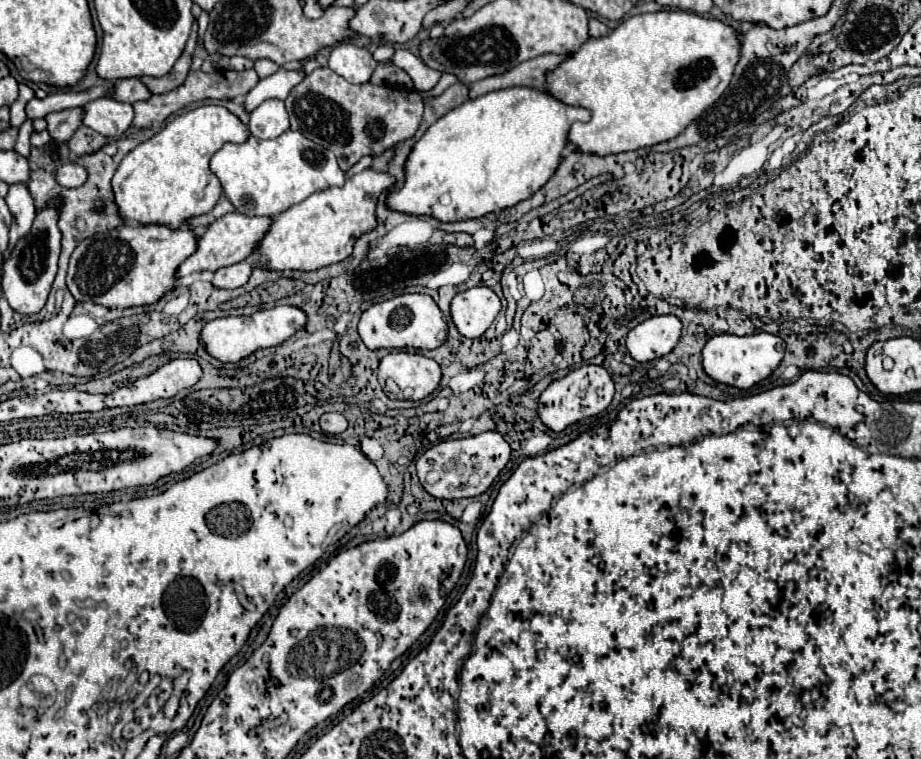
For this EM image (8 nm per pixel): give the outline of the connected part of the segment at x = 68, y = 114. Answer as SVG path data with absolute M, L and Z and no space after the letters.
M83 107L49 113L45 117L45 121L47 121L47 131L53 137L53 141L55 143L65 143L65 141L71 139L71 135L83 123Z

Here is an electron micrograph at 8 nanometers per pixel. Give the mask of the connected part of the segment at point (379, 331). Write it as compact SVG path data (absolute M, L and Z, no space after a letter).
M405 293L383 303L375 303L363 311L359 321L359 335L369 349L437 349L447 339L447 323L433 297L421 293Z

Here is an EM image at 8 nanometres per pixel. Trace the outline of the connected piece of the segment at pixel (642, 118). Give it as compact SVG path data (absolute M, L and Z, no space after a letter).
M663 9L629 17L609 35L589 39L573 57L551 71L547 91L567 105L579 105L591 111L591 121L573 125L569 141L585 153L621 153L651 147L677 137L709 105L713 105L729 87L735 65L741 57L739 31L719 19L701 17L691 11Z

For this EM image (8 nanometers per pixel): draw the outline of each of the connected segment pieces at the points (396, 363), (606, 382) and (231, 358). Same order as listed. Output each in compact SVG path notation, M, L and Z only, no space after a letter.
M395 351L381 359L379 365L379 383L385 387L385 381L391 379L399 387L401 399L425 399L431 395L441 381L441 369L437 361L427 359L419 353Z
M583 365L575 371L571 371L569 375L565 375L563 379L553 381L539 397L539 417L541 421L555 433L563 431L565 427L585 419L585 417L593 417L601 411L605 411L609 407L613 399L613 381L611 375L599 367L599 365Z
M279 305L273 309L263 309L247 317L221 317L209 321L203 327L203 345L207 345L207 351L215 359L223 363L237 363L257 349L281 345L285 339L295 335L305 323L307 313L295 305Z

